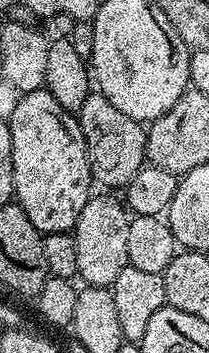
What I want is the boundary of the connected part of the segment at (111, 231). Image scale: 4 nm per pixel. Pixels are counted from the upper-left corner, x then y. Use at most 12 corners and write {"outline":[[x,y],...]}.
{"outline":[[90,197],[71,233],[78,279],[112,287],[129,265],[130,215]]}

